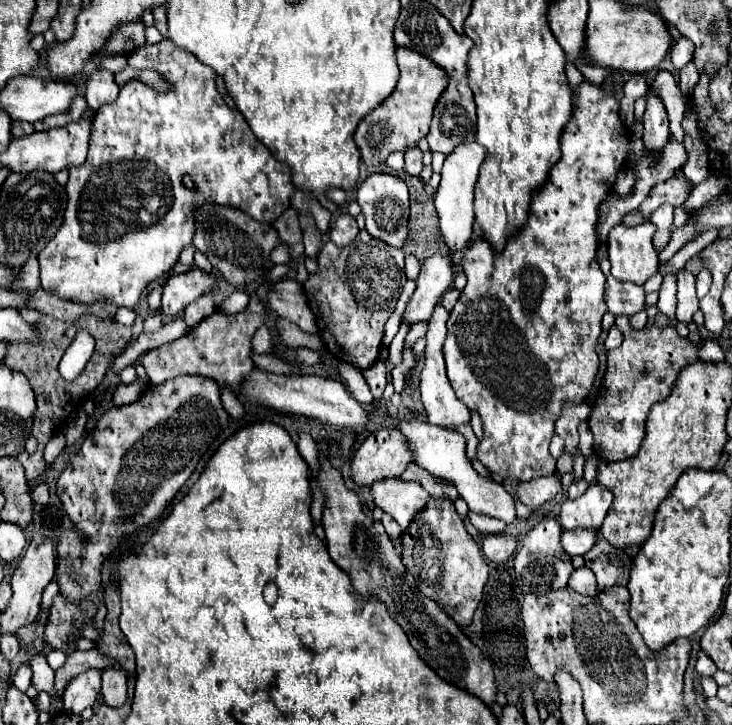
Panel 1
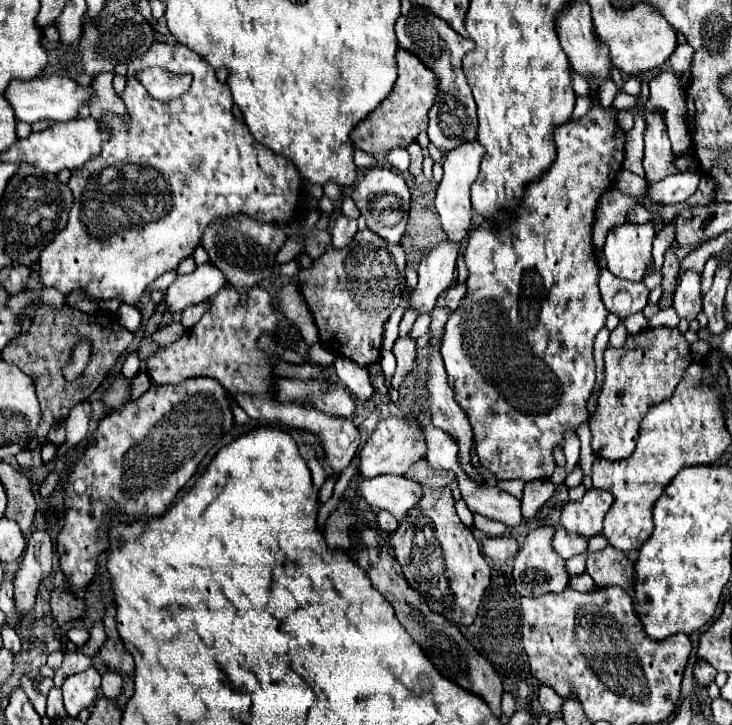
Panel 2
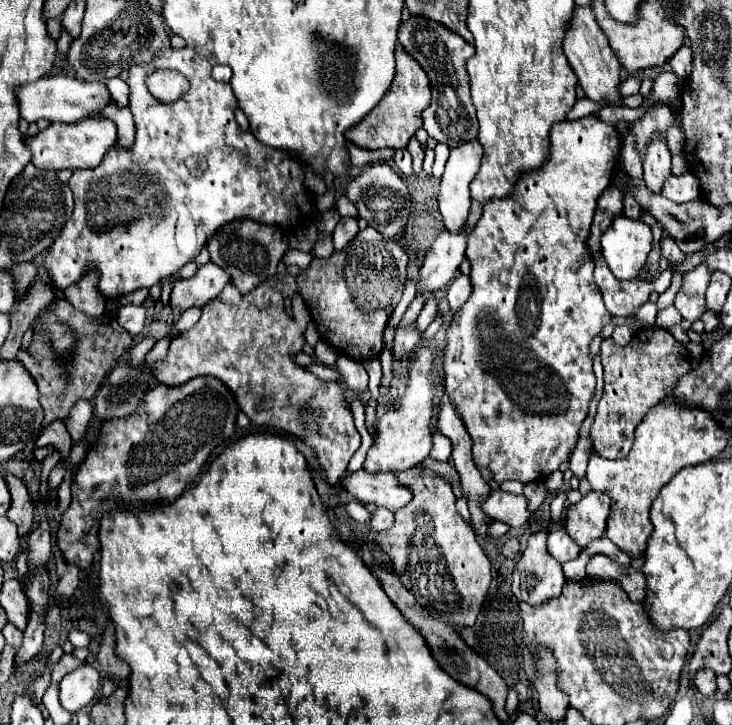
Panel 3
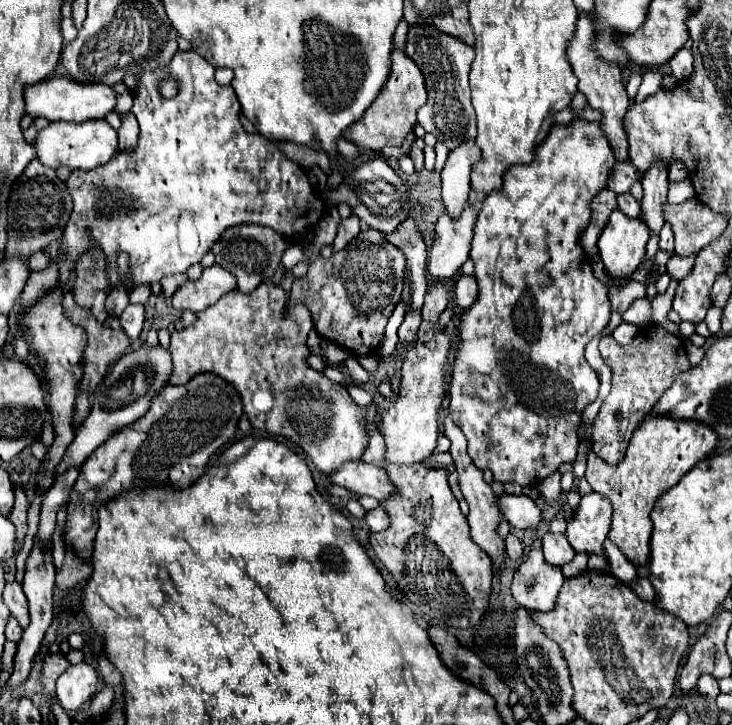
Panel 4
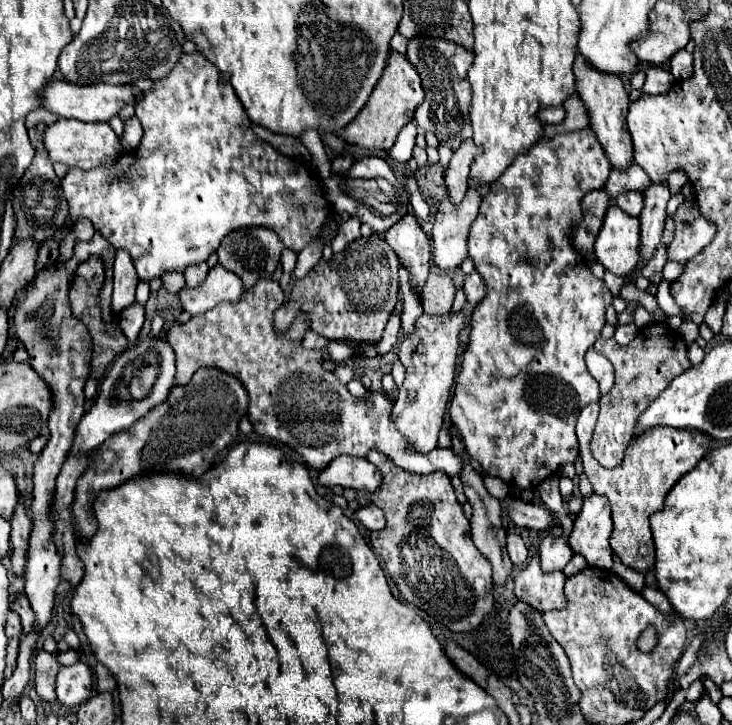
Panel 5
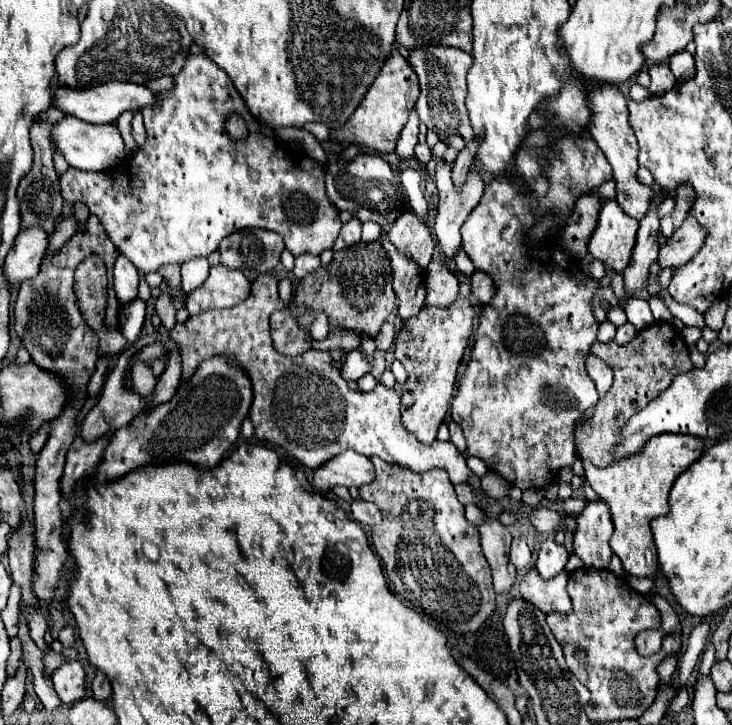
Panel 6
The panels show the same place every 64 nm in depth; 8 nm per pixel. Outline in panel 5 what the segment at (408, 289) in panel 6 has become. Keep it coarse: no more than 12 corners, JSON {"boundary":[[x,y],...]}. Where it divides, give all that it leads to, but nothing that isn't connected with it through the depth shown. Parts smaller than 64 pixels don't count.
{"boundary":[[400,268],[400,292],[404,296],[402,334],[414,330],[422,316],[420,298],[408,284],[408,270]]}

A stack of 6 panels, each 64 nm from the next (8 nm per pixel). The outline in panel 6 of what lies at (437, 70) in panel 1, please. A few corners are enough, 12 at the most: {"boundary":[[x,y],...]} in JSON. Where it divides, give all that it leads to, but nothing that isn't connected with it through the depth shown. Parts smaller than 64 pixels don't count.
{"boundary":[[398,50],[334,142],[394,152],[420,86]]}

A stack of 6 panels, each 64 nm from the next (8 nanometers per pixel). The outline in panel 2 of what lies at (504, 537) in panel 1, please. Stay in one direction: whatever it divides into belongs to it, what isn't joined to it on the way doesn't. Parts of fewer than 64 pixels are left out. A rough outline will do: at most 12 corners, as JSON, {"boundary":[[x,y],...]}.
{"boundary":[[512,536],[484,538],[482,550],[492,560],[510,560],[518,552]]}

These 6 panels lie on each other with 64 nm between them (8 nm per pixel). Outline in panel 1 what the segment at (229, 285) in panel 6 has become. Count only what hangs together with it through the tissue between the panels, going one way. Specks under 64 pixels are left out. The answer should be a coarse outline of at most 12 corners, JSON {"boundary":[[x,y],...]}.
{"boundary":[[198,268],[168,276],[162,314],[180,316],[190,302],[212,290],[216,276]]}

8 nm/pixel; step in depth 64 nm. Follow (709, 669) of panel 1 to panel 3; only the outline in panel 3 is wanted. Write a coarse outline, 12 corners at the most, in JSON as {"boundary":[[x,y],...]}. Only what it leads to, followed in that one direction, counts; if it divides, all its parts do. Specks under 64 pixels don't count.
{"boundary":[[702,668],[694,674],[694,686],[704,696],[716,692],[716,672]]}

